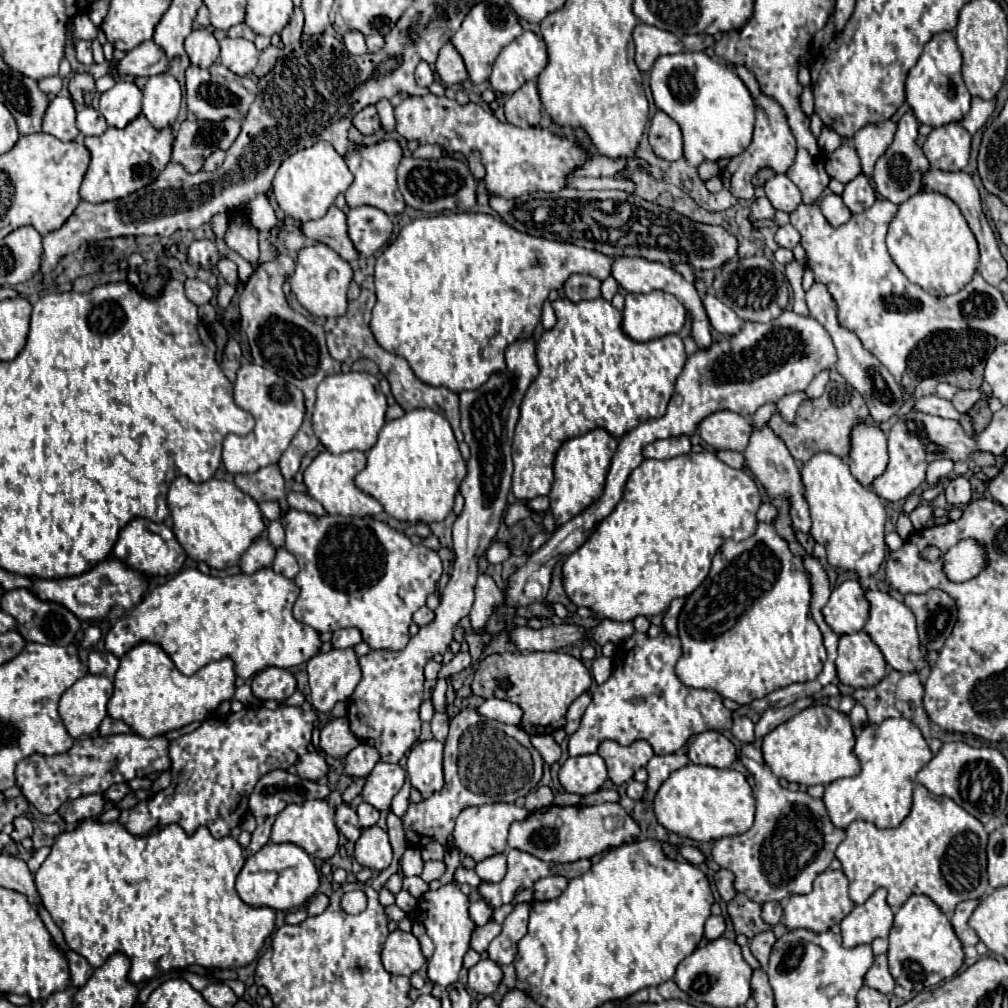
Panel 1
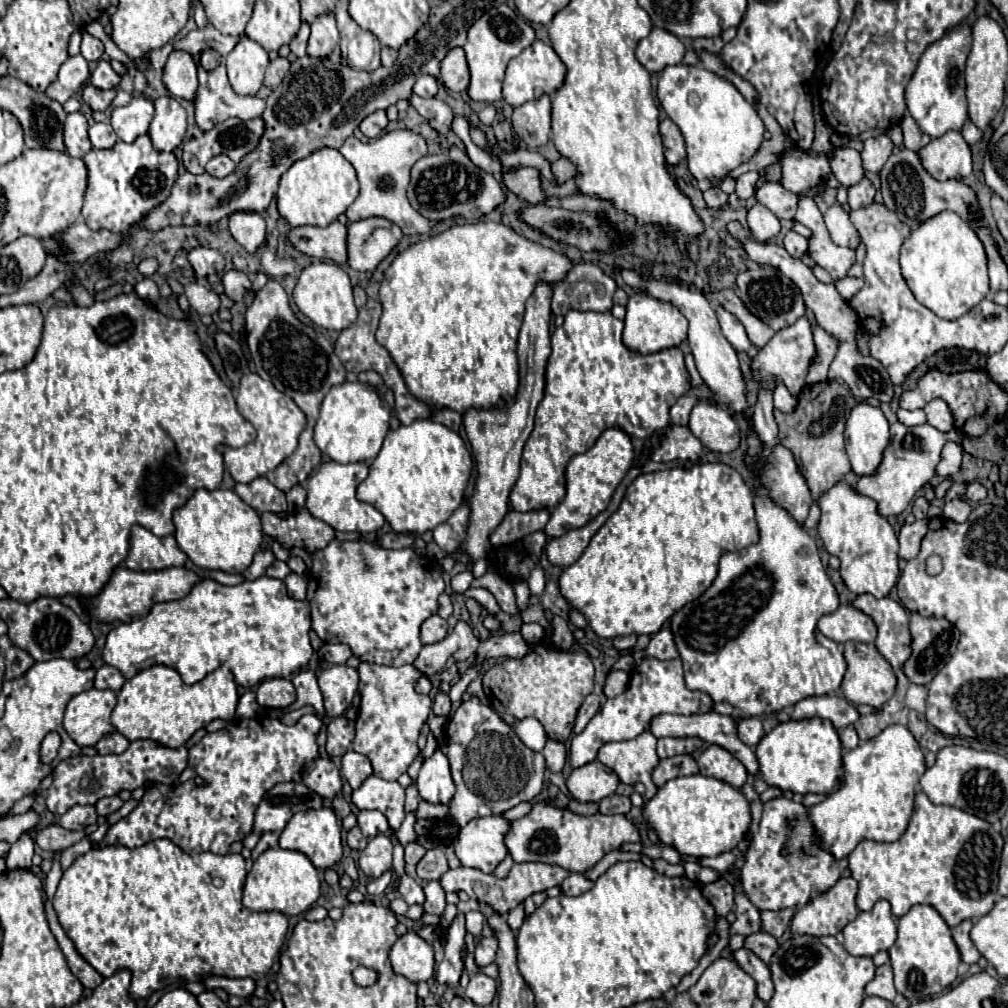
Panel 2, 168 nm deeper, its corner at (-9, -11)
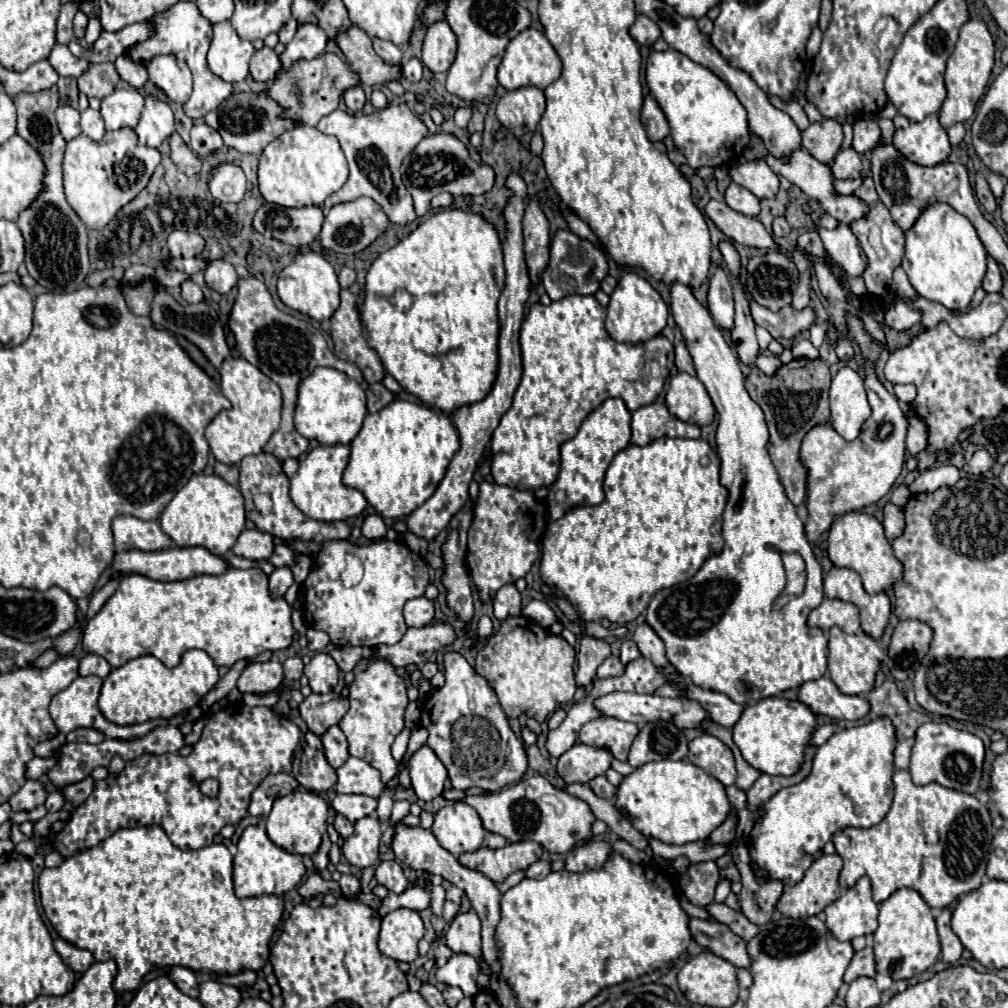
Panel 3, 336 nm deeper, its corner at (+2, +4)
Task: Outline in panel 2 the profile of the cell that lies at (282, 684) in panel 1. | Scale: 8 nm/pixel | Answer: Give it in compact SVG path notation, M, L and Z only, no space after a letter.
M287 678L263 680L257 688L257 702L263 708L287 708L297 700L295 686Z

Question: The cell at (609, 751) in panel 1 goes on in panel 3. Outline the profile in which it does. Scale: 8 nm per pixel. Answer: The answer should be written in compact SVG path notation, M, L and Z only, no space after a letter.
M598 717L598 719L588 721L580 729L578 741L584 745L608 749L616 759L626 761L628 749L636 733L638 733L638 727L628 721L620 721L614 717Z

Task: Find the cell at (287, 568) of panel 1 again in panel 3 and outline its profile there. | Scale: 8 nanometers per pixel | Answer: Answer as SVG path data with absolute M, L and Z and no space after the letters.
M274 569L274 573L270 575L270 595L274 599L278 597L284 597L284 593L288 591L288 587L294 583L294 577L292 577L292 571L290 569Z

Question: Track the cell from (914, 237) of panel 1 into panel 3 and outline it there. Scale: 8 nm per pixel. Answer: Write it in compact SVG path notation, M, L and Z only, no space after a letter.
M930 205L906 233L906 255L902 267L912 287L928 301L942 303L948 309L966 309L974 291L982 285L988 251L982 245L974 225L950 205Z

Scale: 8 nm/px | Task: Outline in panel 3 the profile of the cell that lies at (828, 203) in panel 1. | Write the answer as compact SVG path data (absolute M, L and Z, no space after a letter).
M840 223L834 231L820 229L822 243L828 255L846 271L848 277L860 277L868 265L866 253L860 249L856 235L846 223Z

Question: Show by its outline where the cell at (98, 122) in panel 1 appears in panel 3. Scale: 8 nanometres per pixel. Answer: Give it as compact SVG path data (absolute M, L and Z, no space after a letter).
M86 109L86 111L82 113L80 127L82 127L82 133L88 135L90 139L94 139L94 141L100 141L100 139L104 137L104 133L106 133L106 129L104 129L104 119L102 119L102 115L100 115L98 111L94 111L94 109Z

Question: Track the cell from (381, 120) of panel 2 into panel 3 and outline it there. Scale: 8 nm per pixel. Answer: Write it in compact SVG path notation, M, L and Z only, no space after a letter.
M356 85L356 87L350 87L350 89L344 91L344 101L346 101L348 109L350 109L352 113L356 113L356 111L360 111L360 109L364 107L364 103L366 103L366 95L364 95L362 87Z

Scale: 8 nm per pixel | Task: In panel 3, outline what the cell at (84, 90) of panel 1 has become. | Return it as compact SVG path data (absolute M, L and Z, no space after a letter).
M90 63L88 69L78 77L78 89L86 97L104 99L114 93L120 77L114 69L114 63Z

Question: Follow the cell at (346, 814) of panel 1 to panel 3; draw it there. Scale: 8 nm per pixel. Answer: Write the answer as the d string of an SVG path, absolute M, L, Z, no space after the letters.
M336 815L336 819L334 819L334 829L340 833L342 839L348 839L348 837L354 833L354 825L352 825L346 817L342 817L342 815Z

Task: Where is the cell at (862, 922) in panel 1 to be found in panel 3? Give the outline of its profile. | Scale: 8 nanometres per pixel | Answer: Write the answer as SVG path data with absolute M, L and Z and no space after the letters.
M860 877L840 899L826 907L826 927L838 941L872 935L878 925L878 905L872 901L870 879Z

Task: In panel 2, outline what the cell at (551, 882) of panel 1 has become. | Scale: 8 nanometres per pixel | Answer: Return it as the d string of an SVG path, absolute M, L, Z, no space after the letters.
M571 874L567 880L563 880L561 892L565 896L579 896L579 894L587 892L591 886L593 886L593 882L589 882L583 874Z

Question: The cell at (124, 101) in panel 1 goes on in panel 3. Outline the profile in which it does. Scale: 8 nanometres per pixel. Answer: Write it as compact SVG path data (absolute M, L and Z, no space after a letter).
M116 89L112 95L102 99L102 119L106 129L134 129L144 107L144 97L136 89Z

